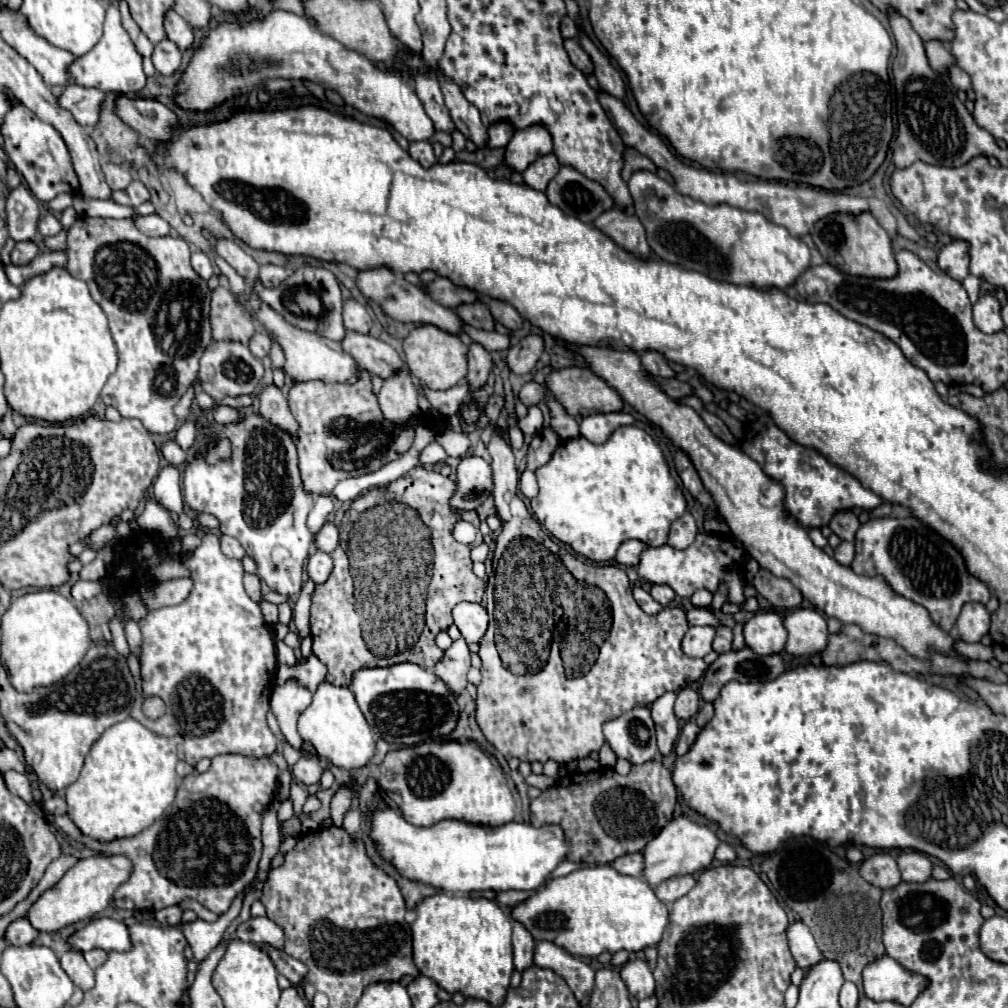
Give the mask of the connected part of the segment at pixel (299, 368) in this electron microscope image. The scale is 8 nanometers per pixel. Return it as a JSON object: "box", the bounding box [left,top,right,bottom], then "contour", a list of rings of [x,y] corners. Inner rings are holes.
{"box":[254,304,364,384],"contour":[[[262,304],[258,314],[254,316],[282,346],[286,354],[286,364],[284,372],[290,376],[294,382],[308,382],[308,380],[324,380],[324,382],[340,382],[340,384],[354,384],[358,380],[358,374],[364,370],[352,356],[348,356],[338,342],[328,340],[324,336],[318,336],[314,332],[298,330],[292,324],[288,324],[280,314],[276,314],[268,304]]]}

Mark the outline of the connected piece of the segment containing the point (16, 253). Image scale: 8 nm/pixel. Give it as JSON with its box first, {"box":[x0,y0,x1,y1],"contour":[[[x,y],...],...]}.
{"box":[12,240,38,264],"contour":[[[32,240],[26,242],[16,242],[14,250],[12,250],[12,264],[28,264],[34,256],[38,254],[38,246]]]}

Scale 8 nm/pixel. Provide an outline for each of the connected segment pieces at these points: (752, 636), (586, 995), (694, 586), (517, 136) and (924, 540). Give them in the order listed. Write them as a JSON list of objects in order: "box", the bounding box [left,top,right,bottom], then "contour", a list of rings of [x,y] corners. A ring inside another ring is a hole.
[{"box":[744,612,786,656],"contour":[[[758,612],[744,624],[744,642],[752,652],[770,656],[782,652],[786,644],[786,630],[776,612]]]},{"box":[534,942,594,1006],"contour":[[[538,942],[534,948],[534,964],[540,968],[550,968],[558,976],[562,976],[568,988],[574,992],[576,1000],[586,1006],[590,1000],[590,992],[594,988],[594,970],[582,958],[576,958],[564,952],[560,946],[552,942]]]},{"box":[638,534,748,604],"contour":[[[698,534],[694,544],[688,546],[686,550],[674,550],[672,546],[660,546],[660,548],[646,548],[640,554],[640,564],[638,564],[638,576],[652,584],[666,584],[670,586],[678,596],[690,598],[696,590],[706,588],[714,592],[718,584],[724,580],[728,584],[728,596],[730,602],[742,604],[744,602],[744,584],[738,578],[740,568],[744,566],[748,554],[742,548],[742,544],[736,538],[720,536],[720,534]]]},{"box":[504,126,552,172],"contour":[[[528,126],[524,130],[516,130],[512,140],[506,146],[504,162],[514,172],[524,172],[532,162],[536,162],[540,156],[546,156],[552,152],[552,136],[550,132],[540,126]]]},{"box":[852,518,990,632],"contour":[[[872,518],[856,532],[856,558],[852,570],[860,576],[884,576],[888,586],[928,610],[932,622],[944,632],[956,626],[960,608],[966,602],[986,604],[990,600],[988,586],[968,574],[962,554],[952,542],[918,518]]]}]

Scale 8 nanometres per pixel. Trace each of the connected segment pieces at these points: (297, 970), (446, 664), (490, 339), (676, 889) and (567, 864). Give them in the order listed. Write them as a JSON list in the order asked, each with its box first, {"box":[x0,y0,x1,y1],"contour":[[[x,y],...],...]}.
[{"box":[260,946,308,986],"contour":[[[260,946],[260,948],[270,954],[276,970],[278,970],[282,976],[286,976],[286,978],[292,982],[292,986],[300,986],[302,980],[304,980],[304,976],[308,976],[308,968],[306,968],[306,964],[300,964],[300,960],[284,954],[282,950],[270,948],[270,946]]]},{"box":[434,638,470,696],"contour":[[[460,638],[456,640],[442,656],[442,660],[434,666],[434,674],[448,684],[454,696],[460,696],[460,692],[466,688],[466,672],[470,668],[470,652],[466,642]]]},{"box":[464,324,510,352],"contour":[[[464,324],[464,330],[466,330],[466,334],[468,334],[474,342],[478,342],[480,346],[484,346],[488,352],[508,350],[508,346],[510,346],[510,336],[502,336],[502,334],[494,332],[494,330],[492,330],[492,332],[476,330],[476,328],[468,326],[468,324]]]},{"box":[654,876,696,904],"contour":[[[676,876],[676,878],[670,878],[662,884],[658,884],[654,892],[656,892],[658,900],[664,900],[664,904],[672,904],[680,896],[686,896],[694,888],[694,884],[696,884],[694,876]]]},{"box":[550,860,586,878],"contour":[[[564,860],[552,874],[550,874],[550,878],[556,878],[556,876],[566,876],[566,874],[570,874],[572,870],[576,870],[576,868],[582,868],[582,866],[586,866],[584,862],[572,862],[572,860]]]}]

